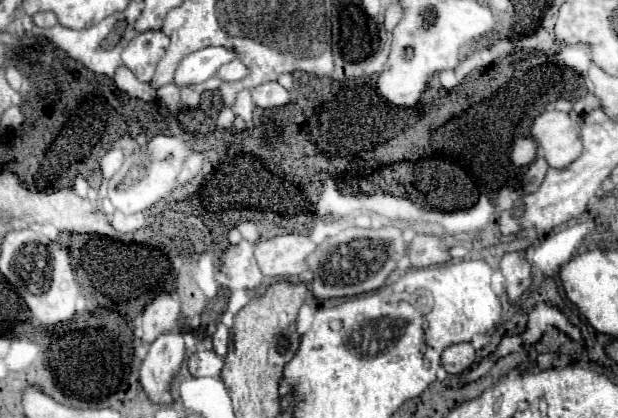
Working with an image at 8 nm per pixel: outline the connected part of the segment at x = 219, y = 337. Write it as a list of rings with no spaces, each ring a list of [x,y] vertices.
[[[217,324],[217,330],[213,334],[213,352],[217,352],[217,356],[223,358],[227,354],[227,344],[229,344],[229,328]]]

